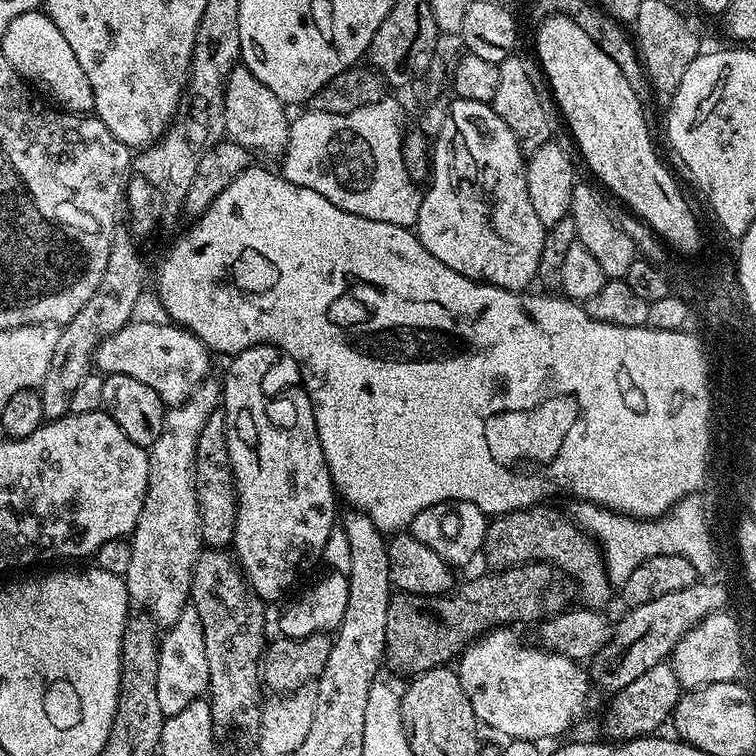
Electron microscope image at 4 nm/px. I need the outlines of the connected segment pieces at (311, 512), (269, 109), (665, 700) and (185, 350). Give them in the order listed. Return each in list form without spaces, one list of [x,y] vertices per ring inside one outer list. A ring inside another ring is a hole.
[[[270,344],[250,346],[229,359],[232,361],[222,379],[226,442],[232,480],[236,484],[236,525],[230,548],[245,580],[265,602],[278,599],[303,572],[321,563],[326,538],[330,538],[338,520],[338,497],[322,454],[322,442],[318,442],[318,426],[307,392],[296,386],[293,392],[276,396],[273,400],[264,393],[264,379],[275,366],[276,356],[277,349]]]
[[[238,64],[232,69],[228,79],[225,80],[224,104],[221,112],[222,128],[226,130],[225,135],[238,145],[242,145],[250,152],[260,150],[268,156],[281,157],[289,144],[289,126],[291,124],[290,116],[287,116],[287,107],[281,102],[268,86],[258,82],[254,74],[243,64]]]
[[[665,662],[646,670],[639,678],[634,678],[630,686],[611,697],[612,705],[604,716],[604,732],[609,741],[623,742],[641,740],[644,736],[659,733],[663,724],[667,725],[672,718],[676,703],[680,701],[682,689],[678,682],[678,674],[674,674],[671,663]]]
[[[130,322],[125,328],[118,330],[113,336],[106,338],[97,346],[94,364],[104,374],[109,372],[130,374],[130,378],[134,378],[137,382],[143,382],[145,386],[150,386],[150,390],[154,390],[154,394],[158,394],[158,398],[162,398],[162,402],[166,406],[175,406],[189,400],[193,392],[205,380],[209,379],[208,367],[212,364],[211,358],[213,359],[206,345],[194,333],[180,327],[179,324],[171,322],[166,324],[138,322],[134,324]]]

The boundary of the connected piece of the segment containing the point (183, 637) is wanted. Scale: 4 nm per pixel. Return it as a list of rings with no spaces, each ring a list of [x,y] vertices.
[[[187,607],[178,614],[178,622],[174,622],[163,633],[159,643],[158,654],[158,706],[165,718],[181,713],[190,706],[190,702],[201,699],[208,692],[208,679],[210,678],[210,665],[206,663],[206,634],[202,634],[202,621],[198,619],[198,610]]]

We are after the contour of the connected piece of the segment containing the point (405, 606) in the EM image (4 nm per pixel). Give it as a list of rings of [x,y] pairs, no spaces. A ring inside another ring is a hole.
[[[520,564],[517,568],[492,570],[487,574],[470,581],[461,596],[419,600],[408,594],[393,595],[390,610],[386,610],[387,667],[396,672],[419,674],[447,665],[493,626],[512,626],[515,620],[536,626],[560,615],[573,603],[572,596],[574,600],[574,588],[568,577],[550,564]]]

